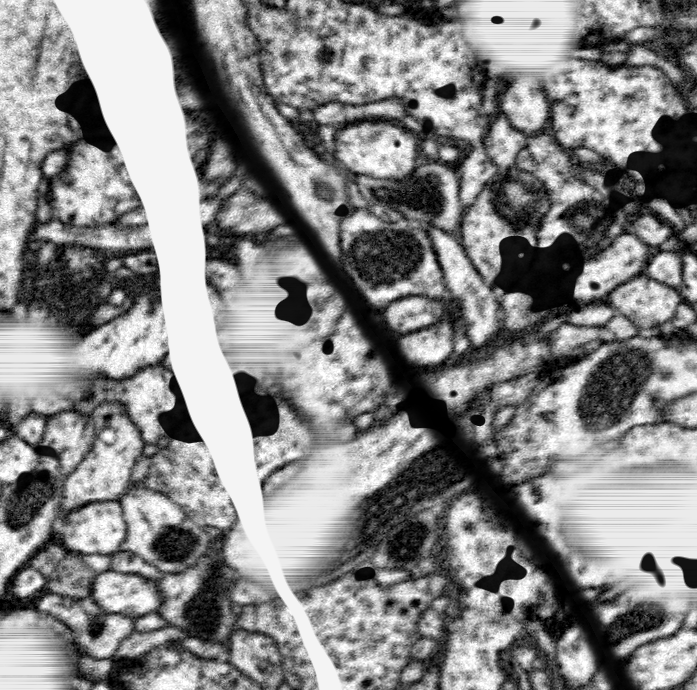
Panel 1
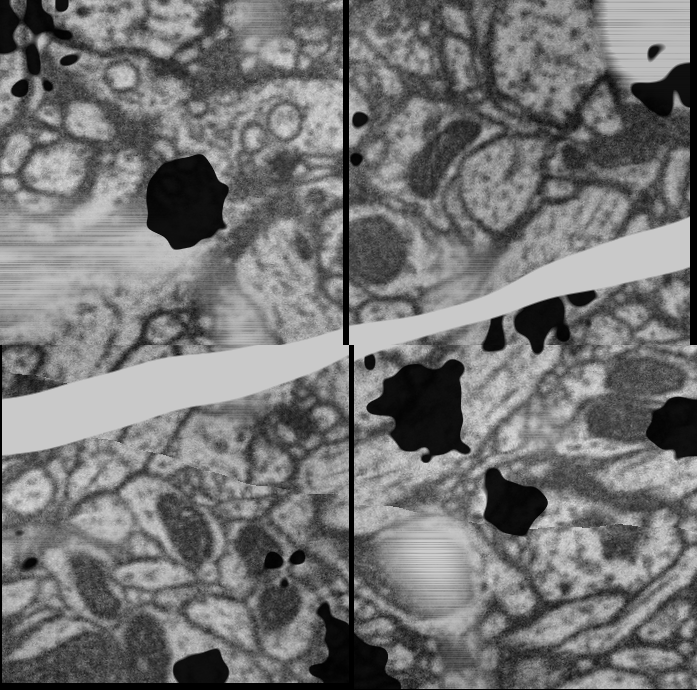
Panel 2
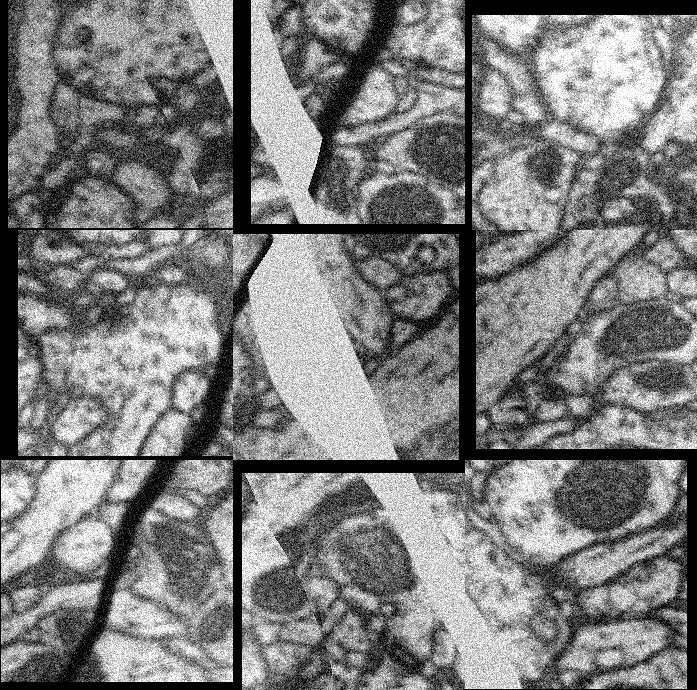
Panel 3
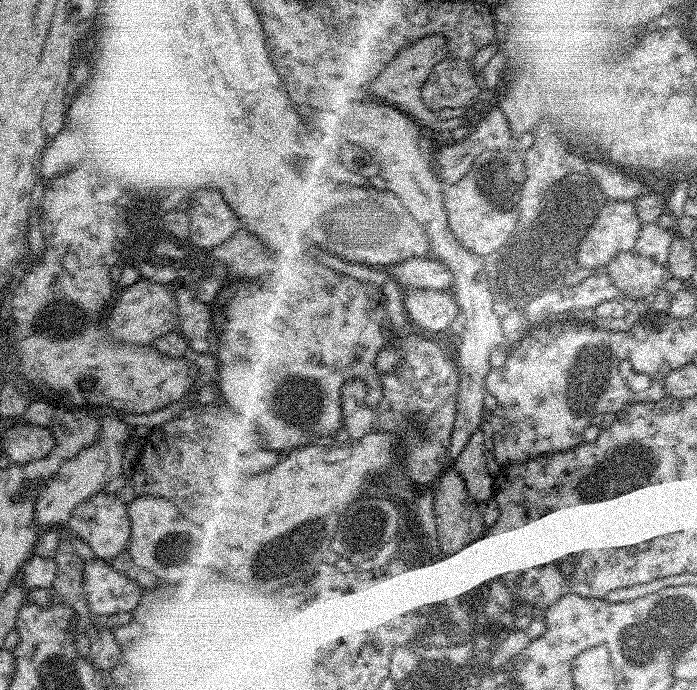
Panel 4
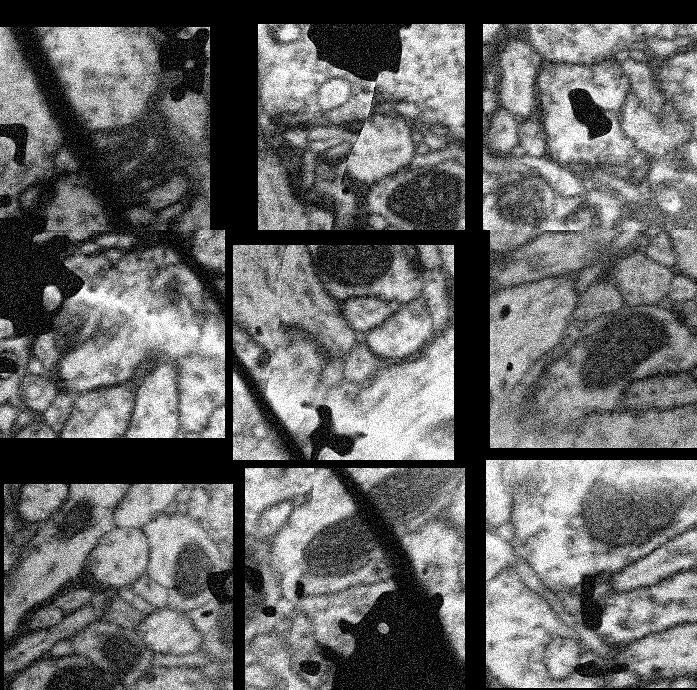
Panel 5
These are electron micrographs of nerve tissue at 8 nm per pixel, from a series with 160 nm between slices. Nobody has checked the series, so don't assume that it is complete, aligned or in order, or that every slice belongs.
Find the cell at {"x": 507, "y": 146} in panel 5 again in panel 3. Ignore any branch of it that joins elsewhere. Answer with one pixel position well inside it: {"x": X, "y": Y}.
{"x": 496, "y": 103}

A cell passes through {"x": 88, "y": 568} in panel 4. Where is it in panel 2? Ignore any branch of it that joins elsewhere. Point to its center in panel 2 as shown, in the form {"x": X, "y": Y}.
{"x": 223, "y": 617}

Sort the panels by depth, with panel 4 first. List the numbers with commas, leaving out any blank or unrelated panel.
4, 1, 5, 3, 2

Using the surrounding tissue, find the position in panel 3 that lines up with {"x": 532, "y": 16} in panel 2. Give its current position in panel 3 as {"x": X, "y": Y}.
{"x": 584, "y": 25}

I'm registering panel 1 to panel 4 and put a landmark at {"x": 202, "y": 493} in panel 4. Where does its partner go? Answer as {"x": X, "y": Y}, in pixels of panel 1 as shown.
{"x": 207, "y": 498}

